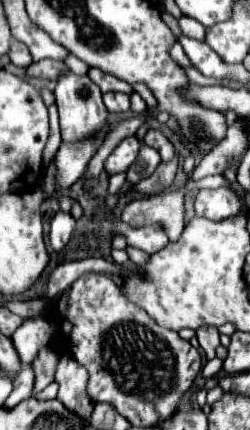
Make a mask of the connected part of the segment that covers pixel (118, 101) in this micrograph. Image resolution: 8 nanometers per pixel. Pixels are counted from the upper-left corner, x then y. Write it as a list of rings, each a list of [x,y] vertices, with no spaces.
[[[108,91],[108,93],[104,93],[104,105],[108,107],[108,111],[124,113],[124,111],[130,109],[130,99],[128,99],[128,95],[124,95],[124,93]]]

